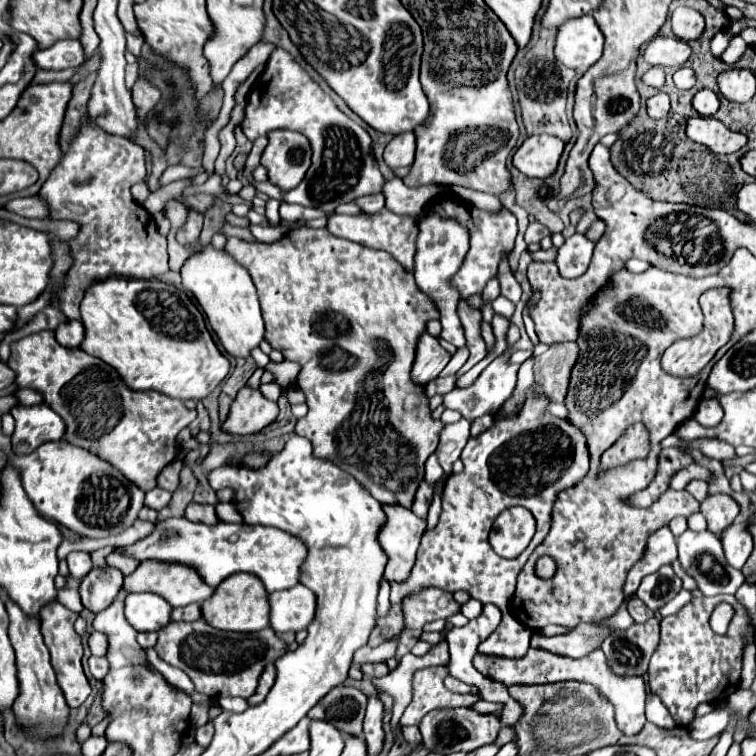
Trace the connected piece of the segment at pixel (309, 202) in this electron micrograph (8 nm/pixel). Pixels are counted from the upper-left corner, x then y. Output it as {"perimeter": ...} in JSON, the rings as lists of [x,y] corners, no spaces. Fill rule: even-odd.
{"perimeter":[[[277,47],[265,63],[265,71],[251,87],[245,105],[245,117],[239,123],[249,141],[267,135],[273,129],[295,129],[303,133],[313,147],[313,161],[305,179],[285,193],[287,203],[323,209],[327,215],[337,205],[349,203],[361,195],[381,193],[385,183],[371,149],[369,133],[337,109],[333,99],[309,77],[309,73],[293,59],[293,55]]]}

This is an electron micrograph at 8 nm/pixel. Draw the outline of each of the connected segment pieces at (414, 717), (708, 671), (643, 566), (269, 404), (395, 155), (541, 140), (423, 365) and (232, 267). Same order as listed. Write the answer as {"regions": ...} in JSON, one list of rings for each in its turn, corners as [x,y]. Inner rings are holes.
{"regions":[[[[447,665],[425,667],[425,669],[415,673],[415,677],[413,677],[413,701],[405,709],[405,713],[401,717],[401,725],[419,727],[421,719],[431,709],[473,707],[473,703],[477,703],[481,699],[479,695],[471,695],[471,693],[477,693],[475,687],[463,685],[461,681],[453,679],[451,675],[447,679],[445,677],[447,677]],[[443,679],[445,679],[445,685],[443,685]],[[445,687],[449,691],[455,691],[455,693],[447,693]],[[459,693],[467,693],[467,695],[459,695]]],[[[693,597],[679,613],[661,619],[661,641],[649,663],[649,689],[661,697],[673,721],[687,727],[699,703],[725,701],[727,695],[739,689],[743,649],[751,641],[755,641],[755,627],[749,621],[747,609],[735,597]],[[721,601],[735,607],[735,617],[725,635],[715,635],[709,627],[709,617]]],[[[668,526],[657,530],[648,538],[643,557],[630,569],[623,591],[631,595],[638,589],[646,575],[664,565],[671,565],[678,557],[676,539]]],[[[243,387],[239,389],[237,397],[231,403],[231,411],[227,421],[223,423],[223,429],[229,433],[237,435],[247,435],[247,433],[257,433],[269,423],[275,421],[279,413],[279,407],[275,401],[269,401],[263,397],[259,389]]],[[[413,131],[395,135],[383,151],[383,159],[391,169],[409,167],[413,163],[413,157],[415,157],[415,133]]],[[[533,135],[513,155],[515,167],[527,177],[549,177],[563,155],[565,141],[553,135]]],[[[423,333],[417,339],[411,379],[419,385],[427,385],[431,379],[435,379],[441,373],[441,369],[447,365],[449,359],[451,359],[451,355],[439,345],[437,337]]],[[[205,245],[201,251],[189,255],[185,265],[181,267],[180,274],[182,288],[197,297],[221,345],[233,357],[247,357],[251,349],[261,343],[265,331],[257,289],[249,271],[245,271],[225,249]]]]}

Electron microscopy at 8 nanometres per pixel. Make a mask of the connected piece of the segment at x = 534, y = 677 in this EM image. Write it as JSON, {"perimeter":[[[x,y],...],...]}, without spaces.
{"perimeter":[[[529,648],[525,657],[505,658],[476,653],[473,666],[485,677],[501,681],[505,685],[539,685],[539,683],[557,683],[557,681],[585,681],[595,685],[615,707],[615,723],[625,735],[637,735],[645,725],[645,683],[641,677],[619,677],[615,675],[605,661],[601,649],[585,655],[583,659],[567,659],[547,651]]]}

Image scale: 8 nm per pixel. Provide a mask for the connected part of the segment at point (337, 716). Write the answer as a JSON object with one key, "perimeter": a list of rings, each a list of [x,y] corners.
{"perimeter":[[[343,683],[333,687],[309,713],[309,719],[321,719],[335,725],[343,735],[359,737],[363,733],[367,697],[353,685]]]}

